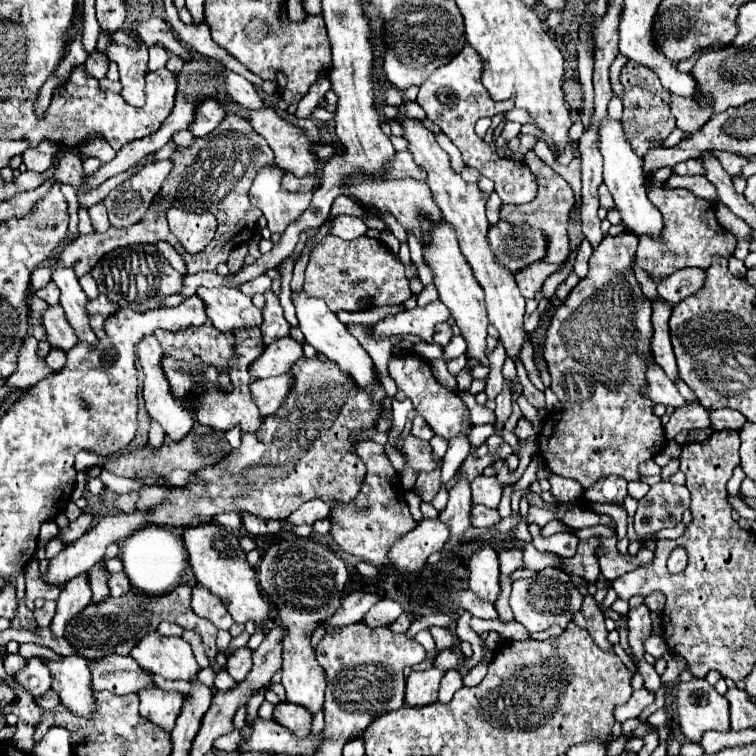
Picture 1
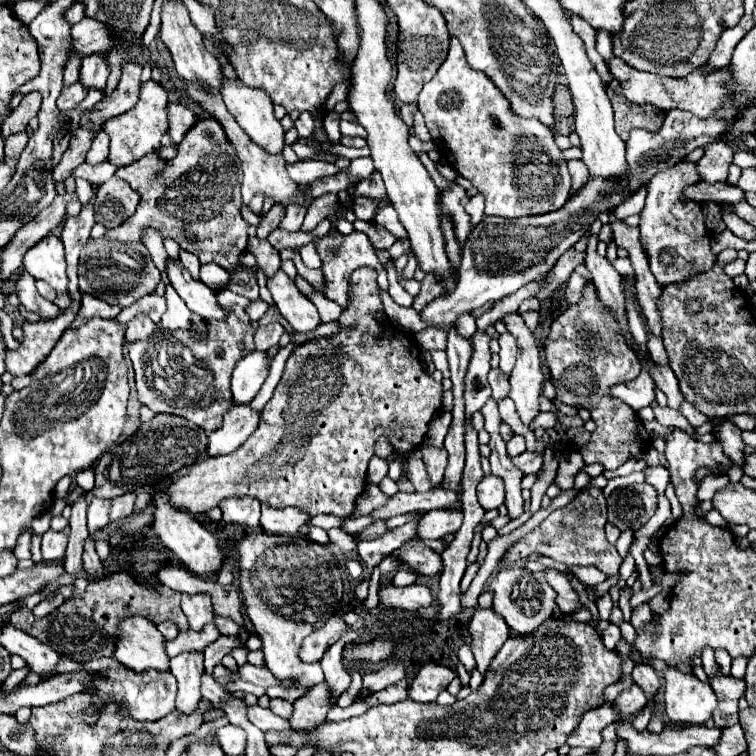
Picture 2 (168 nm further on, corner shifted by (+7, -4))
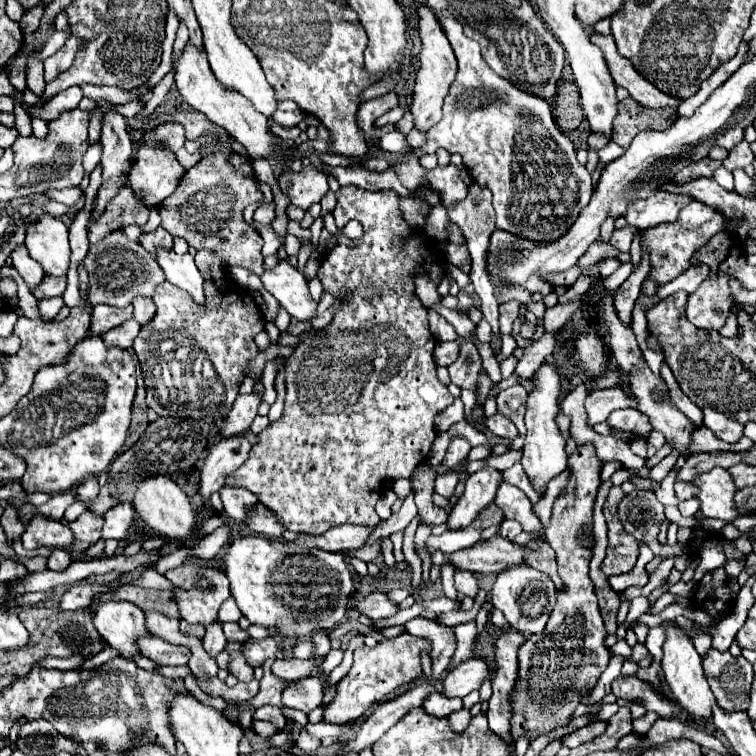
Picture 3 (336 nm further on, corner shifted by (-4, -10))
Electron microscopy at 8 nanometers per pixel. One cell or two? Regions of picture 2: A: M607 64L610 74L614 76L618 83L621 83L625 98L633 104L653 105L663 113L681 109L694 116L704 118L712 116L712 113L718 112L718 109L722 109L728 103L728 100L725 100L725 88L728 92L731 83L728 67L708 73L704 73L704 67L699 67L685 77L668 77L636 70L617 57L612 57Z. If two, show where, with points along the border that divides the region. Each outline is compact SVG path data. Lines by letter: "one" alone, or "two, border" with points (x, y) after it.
A: one

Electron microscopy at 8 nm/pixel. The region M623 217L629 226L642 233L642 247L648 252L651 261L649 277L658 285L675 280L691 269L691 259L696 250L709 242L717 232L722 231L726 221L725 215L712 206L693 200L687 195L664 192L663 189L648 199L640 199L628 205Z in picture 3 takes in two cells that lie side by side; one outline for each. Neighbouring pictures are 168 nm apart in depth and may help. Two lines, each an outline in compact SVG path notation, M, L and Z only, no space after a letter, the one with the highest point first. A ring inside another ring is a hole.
M661 189L648 199L640 199L632 205L628 205L623 217L629 226L637 228L643 233L653 226L677 220L680 210L689 202L693 202L690 196L670 194Z
M693 200L693 202L683 206L678 219L674 222L660 224L645 230L641 235L641 243L650 257L650 279L653 279L658 285L663 285L691 269L691 259L696 250L709 242L710 238L715 236L717 232L722 231L725 221L725 215L719 213L717 209L705 205L703 202Z

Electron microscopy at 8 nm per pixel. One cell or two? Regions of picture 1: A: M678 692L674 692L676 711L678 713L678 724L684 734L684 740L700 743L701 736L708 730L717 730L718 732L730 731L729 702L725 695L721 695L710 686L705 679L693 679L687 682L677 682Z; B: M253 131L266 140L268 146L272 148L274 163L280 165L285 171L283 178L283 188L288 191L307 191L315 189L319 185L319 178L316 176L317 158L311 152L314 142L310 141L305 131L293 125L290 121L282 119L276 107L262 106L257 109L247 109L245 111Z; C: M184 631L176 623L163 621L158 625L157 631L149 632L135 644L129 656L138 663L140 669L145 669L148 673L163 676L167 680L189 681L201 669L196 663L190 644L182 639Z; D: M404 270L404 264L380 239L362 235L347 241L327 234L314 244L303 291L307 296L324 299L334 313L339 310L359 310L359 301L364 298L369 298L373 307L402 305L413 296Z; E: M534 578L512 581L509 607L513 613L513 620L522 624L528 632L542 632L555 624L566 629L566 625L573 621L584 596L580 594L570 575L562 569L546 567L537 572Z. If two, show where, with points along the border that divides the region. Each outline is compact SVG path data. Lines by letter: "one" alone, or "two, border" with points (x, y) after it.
A: one
B: two, border (285, 172), (291, 171), (299, 176), (315, 173)
C: two, border (156, 631), (164, 635), (181, 637)
D: one
E: one

